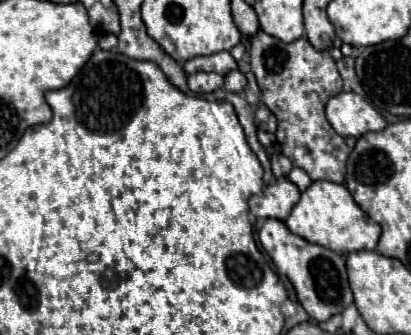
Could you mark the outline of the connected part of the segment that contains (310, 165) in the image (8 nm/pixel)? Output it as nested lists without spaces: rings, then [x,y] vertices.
[[[259,29],[251,37],[249,55],[251,69],[261,89],[261,101],[279,121],[277,141],[281,153],[285,153],[293,165],[305,169],[313,181],[327,179],[343,183],[349,147],[325,117],[325,103],[343,89],[343,81],[329,51],[315,49],[307,37],[285,43]]]

